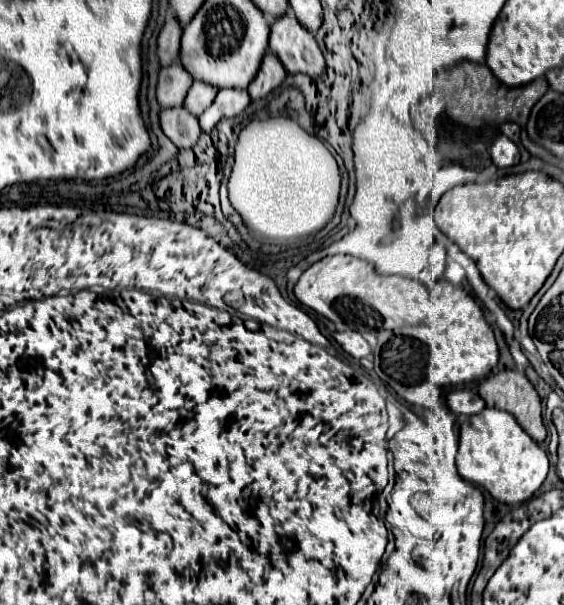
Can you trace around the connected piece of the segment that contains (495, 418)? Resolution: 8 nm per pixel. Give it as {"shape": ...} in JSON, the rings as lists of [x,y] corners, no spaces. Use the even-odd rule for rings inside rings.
{"shape":[[[484,408],[480,414],[468,416],[460,426],[460,448],[456,456],[458,472],[462,478],[470,480],[472,484],[484,486],[492,498],[504,504],[520,504],[532,498],[532,494],[542,486],[546,474],[548,474],[548,456],[546,452],[520,428],[516,418],[504,410],[496,408]]]}

